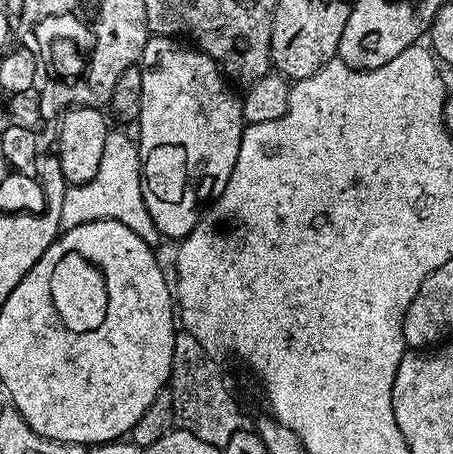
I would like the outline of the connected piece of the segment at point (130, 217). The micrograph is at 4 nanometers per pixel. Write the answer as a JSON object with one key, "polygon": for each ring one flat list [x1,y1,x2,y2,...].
{"polygon":[[110,131,106,135,106,147,102,151,102,163,98,166,98,175,85,185,74,185,67,189,62,199,61,230,73,229,91,221,117,221,122,227,130,227,138,239,147,245,156,247,162,238,146,211,142,199,140,182,140,150,138,145,126,139,119,131]]}

